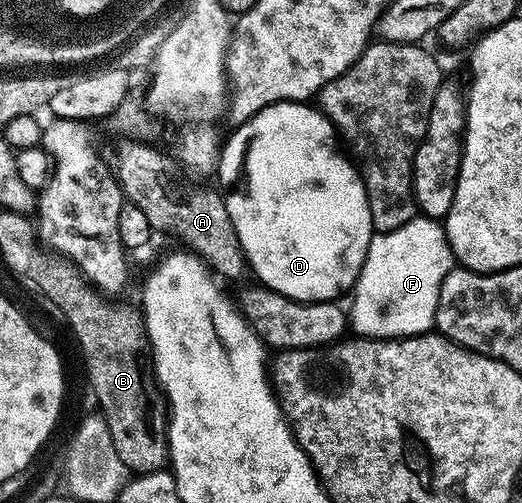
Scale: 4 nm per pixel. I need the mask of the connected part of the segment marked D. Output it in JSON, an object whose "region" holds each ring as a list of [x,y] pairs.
{"region":[[[275,102],[270,107],[262,108],[250,120],[239,123],[220,154],[220,182],[224,186],[232,186],[232,191],[223,195],[226,212],[230,212],[230,224],[234,224],[234,232],[238,232],[238,240],[242,244],[242,252],[251,273],[260,277],[259,285],[295,302],[331,302],[339,299],[339,294],[347,295],[350,288],[355,286],[357,273],[364,263],[365,249],[372,243],[374,231],[370,220],[370,208],[364,201],[364,186],[358,180],[355,165],[350,164],[347,157],[340,158],[339,152],[332,150],[331,144],[328,143],[332,134],[334,138],[332,122],[325,118],[323,110],[308,108],[308,102]]]}

